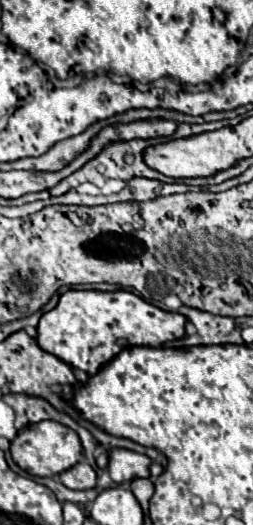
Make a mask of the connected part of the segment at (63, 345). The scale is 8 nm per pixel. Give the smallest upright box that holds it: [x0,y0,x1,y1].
[36,289,186,375]

